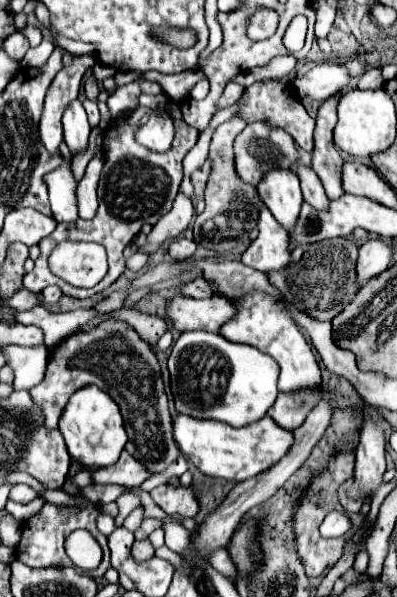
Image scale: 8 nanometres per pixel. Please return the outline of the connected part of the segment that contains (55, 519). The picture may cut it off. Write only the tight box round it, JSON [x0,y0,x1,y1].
[17,503,111,579]

